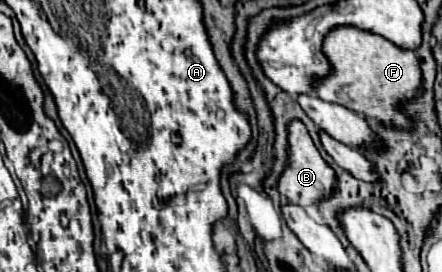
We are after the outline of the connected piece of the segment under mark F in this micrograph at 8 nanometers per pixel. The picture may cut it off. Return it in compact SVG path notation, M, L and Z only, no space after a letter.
M354 25L332 27L322 41L322 53L330 63L326 77L314 77L314 93L330 103L344 105L366 117L410 129L410 119L398 111L398 103L410 99L418 91L420 63L414 51L394 45L382 35L358 29Z

